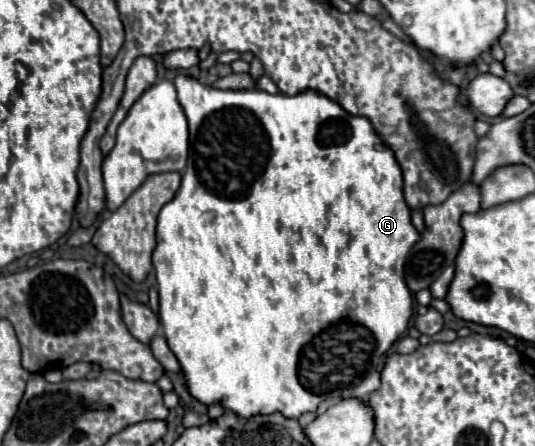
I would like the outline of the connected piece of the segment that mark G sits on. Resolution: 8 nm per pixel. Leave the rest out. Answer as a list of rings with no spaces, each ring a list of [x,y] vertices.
[[[184,73],[176,75],[174,87],[178,91],[178,101],[180,101],[186,117],[188,117],[188,127],[190,127],[190,155],[188,155],[188,163],[186,163],[186,169],[182,173],[182,183],[180,183],[180,189],[178,189],[176,197],[160,209],[158,227],[156,227],[156,241],[158,241],[158,245],[156,245],[154,255],[152,255],[152,263],[157,280],[157,291],[160,293],[160,323],[162,323],[162,329],[164,329],[168,347],[176,355],[176,359],[178,359],[178,363],[182,367],[184,381],[186,381],[186,387],[188,387],[190,395],[196,401],[204,403],[206,407],[210,407],[214,403],[220,403],[224,409],[232,411],[234,415],[240,415],[242,419],[250,419],[252,415],[272,415],[272,413],[282,413],[288,419],[298,419],[302,413],[308,413],[308,411],[314,413],[318,409],[318,403],[322,399],[328,399],[328,395],[334,389],[340,389],[342,383],[360,383],[366,377],[366,373],[376,371],[378,365],[380,365],[380,361],[382,361],[382,357],[390,351],[390,347],[408,329],[408,321],[412,317],[412,293],[408,291],[408,287],[404,283],[404,263],[406,263],[406,257],[408,257],[412,245],[420,239],[420,235],[418,235],[418,231],[412,225],[410,209],[408,209],[408,205],[404,201],[404,195],[402,195],[402,171],[400,171],[400,167],[398,167],[398,163],[394,159],[392,149],[382,143],[382,139],[376,135],[376,131],[372,129],[372,125],[370,125],[368,119],[364,119],[364,117],[352,117],[338,103],[334,103],[334,101],[318,95],[316,91],[298,93],[294,97],[284,95],[284,93],[270,95],[270,93],[260,91],[260,89],[250,89],[250,91],[220,91],[220,89],[212,89],[208,85],[202,85],[198,79],[194,79],[190,75],[184,75]]]

